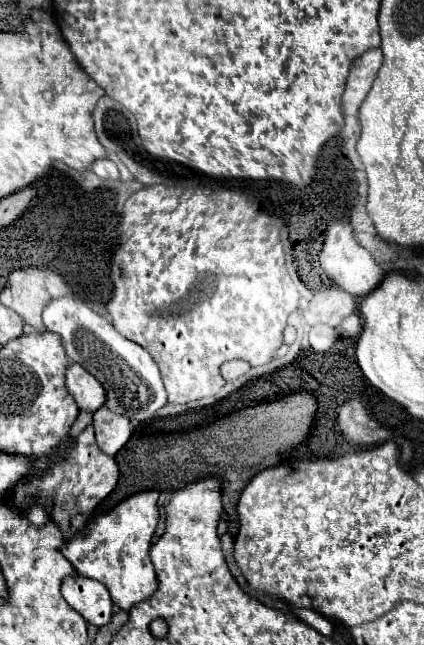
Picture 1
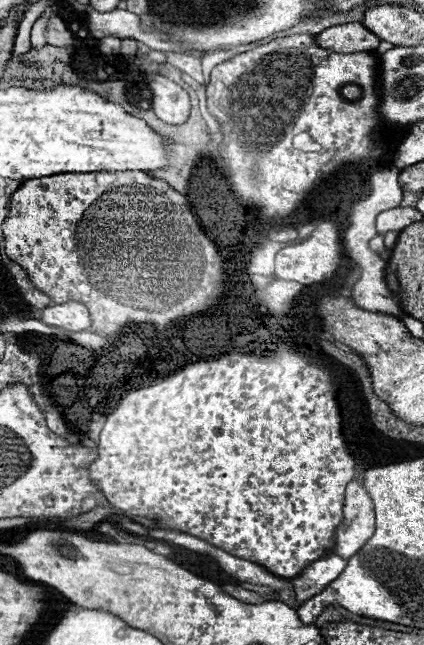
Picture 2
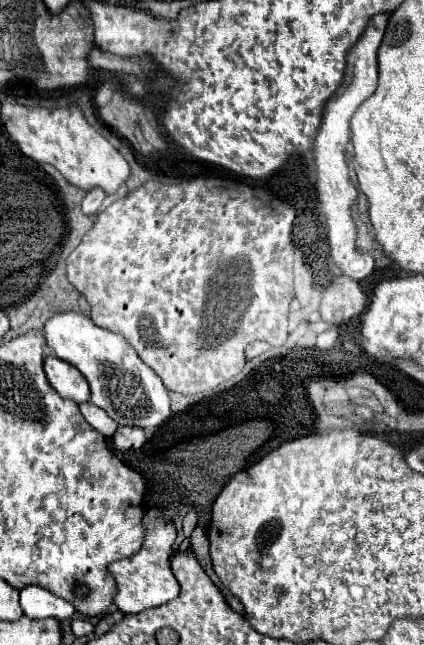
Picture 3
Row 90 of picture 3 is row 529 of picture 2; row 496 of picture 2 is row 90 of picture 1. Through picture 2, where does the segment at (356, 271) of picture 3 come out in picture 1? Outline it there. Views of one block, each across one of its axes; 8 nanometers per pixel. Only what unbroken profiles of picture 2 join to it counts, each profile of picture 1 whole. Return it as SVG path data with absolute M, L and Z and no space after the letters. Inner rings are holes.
M372 48L358 56L350 66L350 76L346 82L346 92L342 96L342 114L354 116L358 114L360 104L372 88L372 82L382 66L382 50Z

